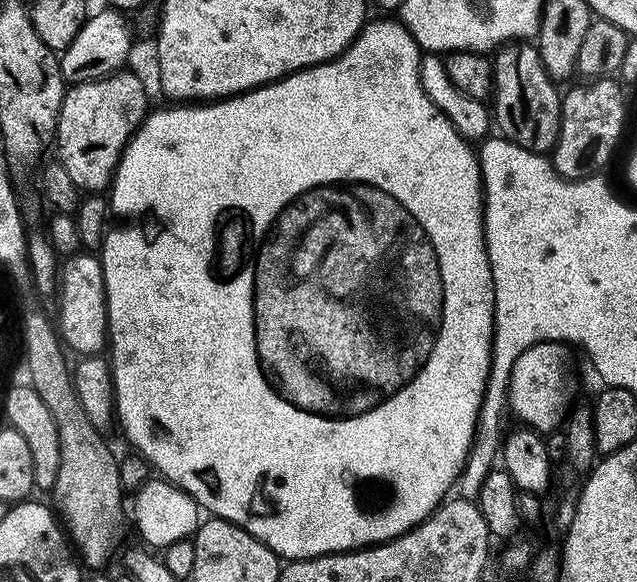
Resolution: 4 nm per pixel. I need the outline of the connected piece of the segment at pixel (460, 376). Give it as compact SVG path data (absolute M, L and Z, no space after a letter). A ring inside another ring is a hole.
M372 19L372 20L369 20L369 21L368 21L368 22L367 22L367 24L365 24L365 26L364 26L364 28L363 28L363 29L361 29L361 30L360 30L360 34L358 34L358 35L357 35L357 36L356 36L356 37L355 37L355 38L354 38L354 39L353 39L353 40L352 40L352 42L351 42L351 43L350 43L350 47L349 47L349 48L348 48L348 49L347 49L347 51L346 51L346 52L345 52L345 53L341 53L341 54L340 54L340 56L339 56L339 57L337 57L337 58L336 58L336 60L335 60L335 61L327 61L327 62L326 62L326 63L322 63L322 64L321 64L321 65L312 65L312 66L311 66L311 67L310 67L310 68L309 68L309 69L302 69L302 70L300 70L300 72L298 72L298 73L292 73L292 74L291 74L291 75L290 75L290 76L288 76L288 77L283 77L283 78L282 78L282 79L281 79L281 81L273 81L273 82L272 82L272 84L271 84L271 85L262 85L262 86L260 86L260 88L259 88L259 89L251 89L251 90L250 90L250 92L249 92L249 93L239 93L239 95L237 95L237 97L226 97L226 98L224 98L224 100L223 100L223 101L213 101L213 102L211 102L211 103L172 103L172 104L169 104L169 105L168 105L168 106L167 106L167 107L168 107L168 108L169 108L169 109L156 109L156 108L153 108L153 109L152 109L152 110L151 110L151 112L149 112L149 114L148 114L148 116L147 116L147 117L145 117L145 119L144 119L144 122L143 122L143 123L141 123L141 124L140 124L140 126L139 126L139 127L138 127L138 128L137 128L137 129L136 129L136 131L135 131L135 133L133 133L133 134L132 134L132 140L131 140L131 141L129 141L129 143L128 143L128 145L127 145L127 147L125 147L125 148L124 148L124 154L122 154L122 155L121 155L121 157L120 157L120 162L119 162L119 163L118 163L118 167L117 167L117 168L116 168L116 174L115 174L115 175L113 175L113 176L112 176L112 183L111 183L111 186L110 186L110 194L111 194L111 193L112 193L112 197L111 197L111 196L110 196L110 209L111 209L111 212L112 212L112 213L113 213L113 214L115 214L115 216L116 216L116 213L117 213L117 215L118 215L118 216L120 216L120 217L133 217L133 221L132 221L132 225L120 225L120 226L118 226L118 227L117 227L117 229L112 229L112 228L109 228L109 229L108 229L108 230L107 230L107 232L105 232L105 234L104 234L104 240L103 240L103 242L102 242L102 244L101 244L101 246L100 246L100 248L99 248L99 250L98 250L98 256L99 256L99 259L100 259L100 262L101 262L101 263L102 263L102 271L103 271L103 272L104 272L104 286L105 286L105 287L106 287L106 307L107 307L107 308L108 308L108 345L109 345L109 346L110 346L110 364L111 364L111 366L112 366L112 386L113 386L113 387L114 387L114 395L115 395L115 396L116 396L116 400L115 400L115 402L114 402L114 417L115 417L115 420L116 420L116 421L117 421L117 422L118 422L118 429L119 429L119 425L120 425L120 429L121 429L121 431L122 431L122 432L124 432L124 437L125 437L125 439L126 439L126 440L128 440L128 441L129 441L129 443L130 443L130 444L132 444L132 445L133 445L133 447L134 447L134 448L136 448L136 449L133 449L133 450L135 450L135 452L136 452L136 453L137 453L137 454L139 454L139 456L141 456L141 457L143 457L143 458L144 458L144 460L145 460L145 461L147 461L147 462L148 462L148 464L149 464L149 466L151 466L151 468L152 468L152 469L153 469L153 470L155 470L155 472L156 472L156 469L157 469L157 471L158 471L158 472L160 472L160 473L157 473L157 474L159 474L159 476L160 476L160 477L161 477L161 478L163 478L163 480L166 480L166 481L168 481L168 482L169 482L169 483L170 483L170 484L172 484L172 485L176 485L176 486L177 486L177 487L179 487L179 489L181 489L181 490L182 490L182 491L186 491L186 492L187 492L187 493L189 493L189 495L190 495L190 496L191 496L191 497L193 497L193 499L195 499L195 501L196 501L196 503L197 503L197 505L199 505L199 506L200 506L200 508L201 508L201 510L204 510L204 511L207 511L207 512L208 512L208 513L209 513L209 514L211 514L211 516L214 516L214 517L221 517L221 518L222 518L222 519L226 519L226 520L227 520L227 521L229 521L229 522L230 522L230 523L234 523L234 524L235 524L235 525L237 525L237 526L238 526L238 527L242 527L242 528L243 528L243 529L245 529L245 531L247 531L247 532L248 532L248 533L249 533L249 534L250 534L250 535L254 535L254 536L255 536L255 537L256 537L256 538L257 538L257 539L259 539L259 540L260 540L260 542L262 542L262 544L263 544L263 545L265 545L265 546L266 546L266 547L270 547L270 551L274 551L274 552L275 552L275 553L276 553L276 555L277 555L277 557L279 557L279 558L281 558L281 559L287 559L287 560L288 560L288 561L305 561L305 559L306 559L306 558L308 558L308 557L325 557L325 555L326 555L326 554L327 554L327 553L351 553L351 552L352 552L352 550L354 550L354 549L363 549L363 548L365 548L365 547L367 547L367 546L370 546L370 545L380 545L380 544L381 544L381 543L383 543L383 541L389 541L389 540L390 540L390 539L394 539L394 538L395 538L395 537L401 537L401 535L402 535L402 534L404 534L404 533L408 533L408 532L409 532L409 531L410 531L410 530L411 530L411 529L412 529L412 528L413 528L413 527L414 527L414 526L415 526L415 525L417 525L417 524L418 524L418 523L422 523L422 522L423 522L423 521L425 521L425 519L426 519L426 518L427 518L427 517L428 517L428 516L430 516L430 515L431 515L431 514L432 514L432 513L433 513L433 512L434 512L434 510L436 510L436 509L437 509L437 507L438 507L438 506L440 506L440 505L441 505L441 504L442 504L442 502L443 502L443 501L444 501L444 500L445 500L445 498L447 498L447 497L448 497L448 496L449 496L449 494L451 494L451 493L452 493L452 492L453 492L453 489L454 489L454 486L455 486L455 485L456 485L456 484L457 484L457 482L459 482L459 479L460 479L460 470L461 470L461 469L463 469L463 468L464 468L464 460L465 460L465 459L467 459L467 457L468 457L468 452L469 452L469 451L470 451L470 447L471 447L471 446L472 446L472 436L473 436L473 435L475 435L475 434L476 434L476 420L477 420L477 419L478 419L478 411L479 411L479 410L480 410L480 404L481 404L481 403L482 403L482 399L483 399L483 398L484 398L484 388L485 388L485 387L486 387L486 379L487 379L487 378L488 378L488 372L489 372L489 371L490 371L490 359L491 359L491 358L492 358L492 320L493 320L493 319L494 319L494 291L493 291L493 290L492 290L492 276L491 276L491 275L490 275L490 263L489 263L489 262L488 262L488 256L487 256L487 255L486 255L486 247L485 247L485 246L484 246L484 211L483 211L483 208L482 208L482 182L481 182L481 180L480 180L480 163L479 163L479 160L478 160L478 157L477 157L477 154L476 154L476 153L475 153L475 152L474 152L474 149L473 149L473 146L472 146L472 145L471 145L471 144L469 144L469 142L467 142L467 141L465 141L465 140L464 140L464 138L463 138L463 137L461 137L461 136L460 136L460 133L459 133L459 131L458 131L458 130L457 130L457 129L455 129L455 127L454 127L454 126L453 126L453 125L452 125L452 124L451 124L451 123L450 123L450 122L448 122L448 120L447 120L447 119L446 119L446 115L442 115L442 114L441 114L441 113L440 113L440 112L439 112L439 111L438 111L438 107L434 107L434 103L430 103L430 99L429 99L429 98L428 98L428 96L427 96L427 95L426 95L426 91L422 91L422 83L421 83L421 82L420 82L420 59L421 59L421 56L422 56L422 50L421 50L421 48L420 48L420 47L419 47L419 45L417 45L417 44L416 44L416 41L415 41L415 39L414 39L414 38L413 38L413 37L412 37L412 35L411 35L411 33L410 33L410 32L409 32L409 30L407 30L407 28L406 28L406 26L404 26L404 25L403 25L403 24L401 24L401 22L400 22L400 21L399 21L399 20L396 20L396 19L393 19L393 21L375 21L375 19ZM367 477L392 477L392 478L390 478L390 479L389 479L389 481L388 481L388 485L389 485L389 487L390 487L390 488L392 488L392 494L390 494L390 495L389 495L389 497L388 497L388 502L386 502L386 503L385 503L385 505L384 505L384 506L382 506L382 507L381 507L381 509L363 509L363 507L362 507L362 506L360 506L360 501L359 501L359 499L358 499L358 498L356 498L356 488L358 488L358 487L359 487L359 485L360 485L360 481L364 481L364 480L366 480L366 479L367 479Z

